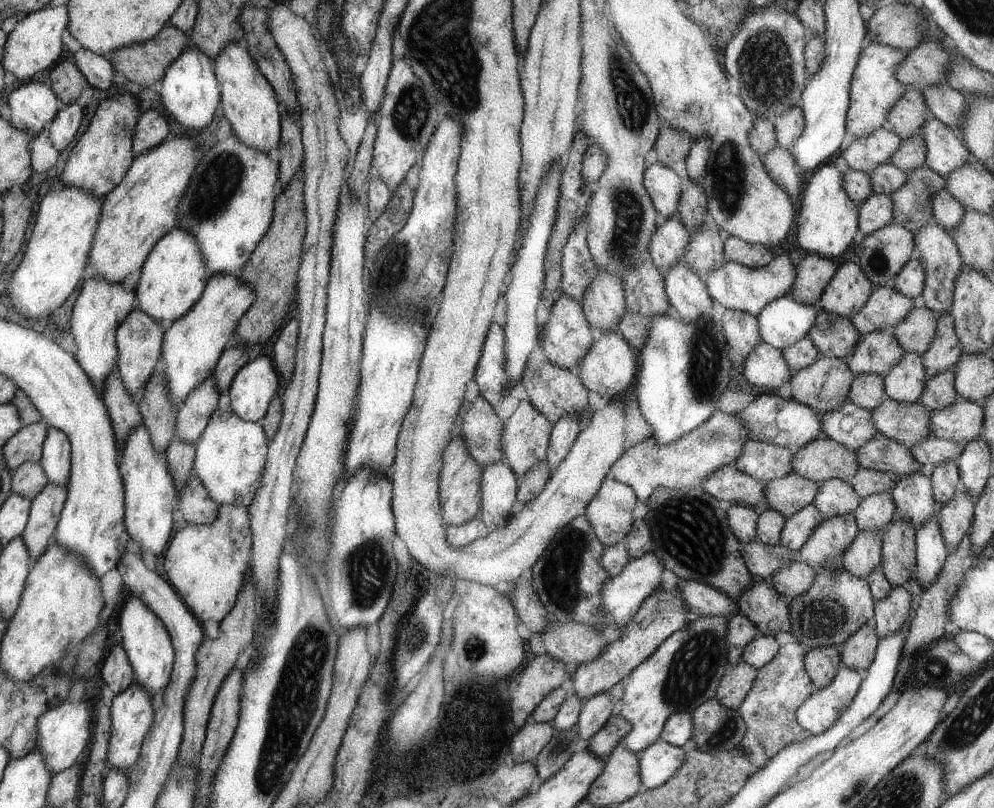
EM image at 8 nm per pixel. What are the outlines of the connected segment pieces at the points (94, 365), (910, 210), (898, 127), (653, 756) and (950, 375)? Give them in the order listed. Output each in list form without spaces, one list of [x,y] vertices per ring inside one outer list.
[[[93,275],[84,281],[80,295],[72,310],[72,320],[69,332],[76,342],[75,357],[90,378],[103,392],[104,381],[118,365],[118,328],[126,320],[128,313],[134,309],[137,300],[136,290],[126,290],[122,282],[111,283],[102,275]]]
[[[928,166],[907,175],[908,182],[890,196],[895,206],[894,222],[916,234],[927,222],[934,220],[932,195],[947,190],[947,182],[943,175]]]
[[[907,86],[905,96],[894,106],[887,118],[887,128],[903,139],[917,135],[925,125],[927,104],[923,92],[915,86]]]
[[[662,739],[640,751],[638,755],[644,791],[658,789],[659,786],[670,781],[684,766],[687,758],[682,747],[668,744]]]
[[[952,369],[945,370],[932,378],[927,378],[927,383],[919,400],[930,410],[944,410],[955,404],[960,397],[955,387],[955,374]]]

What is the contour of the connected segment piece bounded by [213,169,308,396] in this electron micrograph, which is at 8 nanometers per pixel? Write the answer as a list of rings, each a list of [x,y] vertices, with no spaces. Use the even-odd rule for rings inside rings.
[[[300,169],[296,176],[283,188],[283,192],[279,194],[278,199],[275,201],[274,218],[271,222],[271,228],[268,229],[265,237],[259,242],[259,246],[255,252],[251,254],[250,260],[246,266],[240,270],[240,278],[248,283],[257,294],[257,300],[253,303],[247,314],[240,320],[237,327],[236,339],[234,344],[228,347],[223,356],[219,358],[218,364],[214,369],[215,381],[223,396],[231,385],[233,376],[250,360],[250,348],[254,344],[266,344],[284,324],[284,312],[290,310],[292,302],[296,300],[296,282],[299,282],[299,270],[301,268],[301,257],[303,256],[305,235],[307,234],[307,215],[305,210],[305,174],[303,169]]]

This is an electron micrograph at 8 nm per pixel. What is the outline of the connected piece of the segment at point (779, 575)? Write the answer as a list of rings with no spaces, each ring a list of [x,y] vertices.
[[[797,558],[789,567],[777,571],[770,581],[778,594],[789,603],[811,588],[817,575],[815,572],[806,562]]]

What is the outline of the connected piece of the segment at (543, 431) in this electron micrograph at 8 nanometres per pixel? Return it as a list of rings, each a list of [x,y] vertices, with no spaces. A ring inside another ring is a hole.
[[[527,400],[520,401],[518,408],[506,420],[501,438],[503,461],[515,471],[519,483],[524,480],[525,474],[533,466],[536,466],[548,457],[553,426],[554,424]]]

